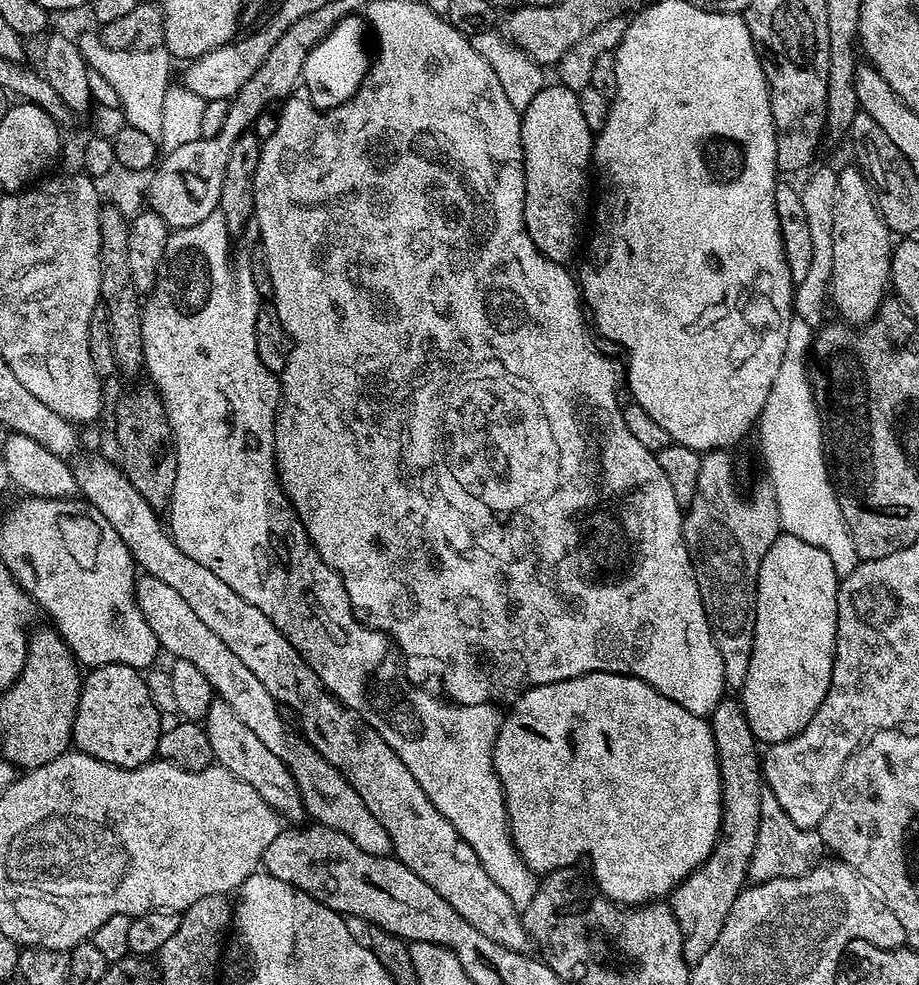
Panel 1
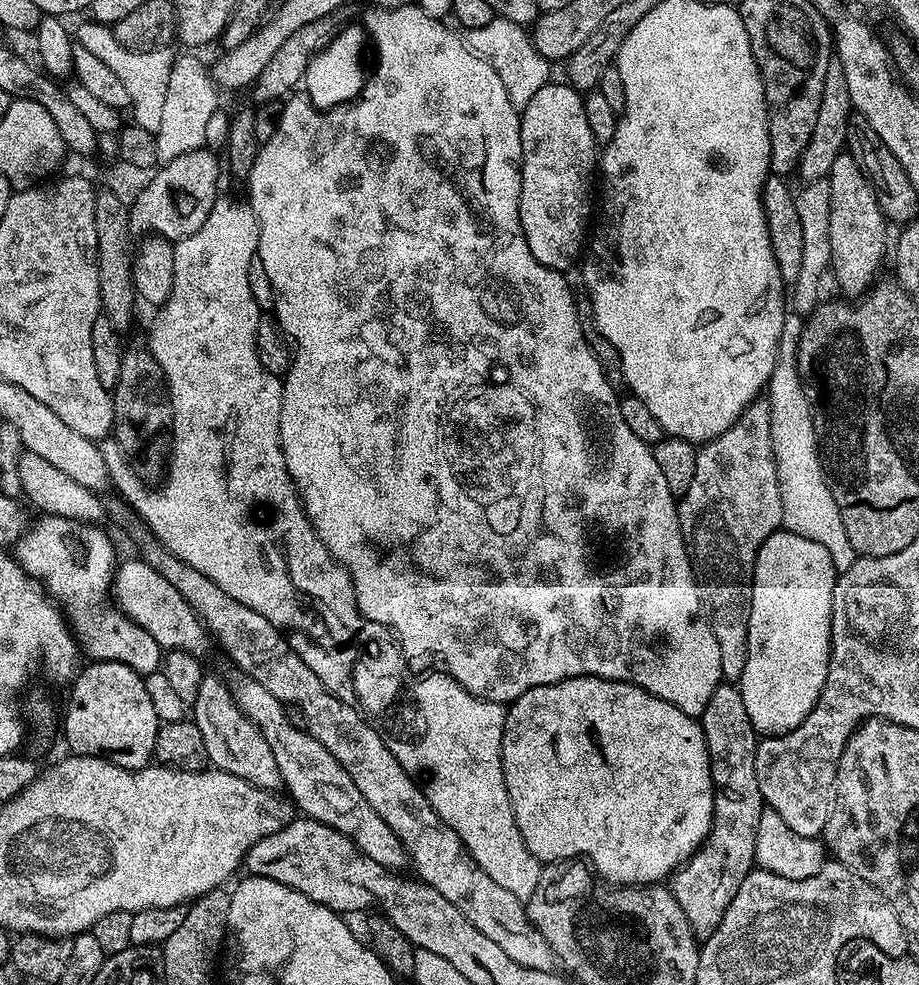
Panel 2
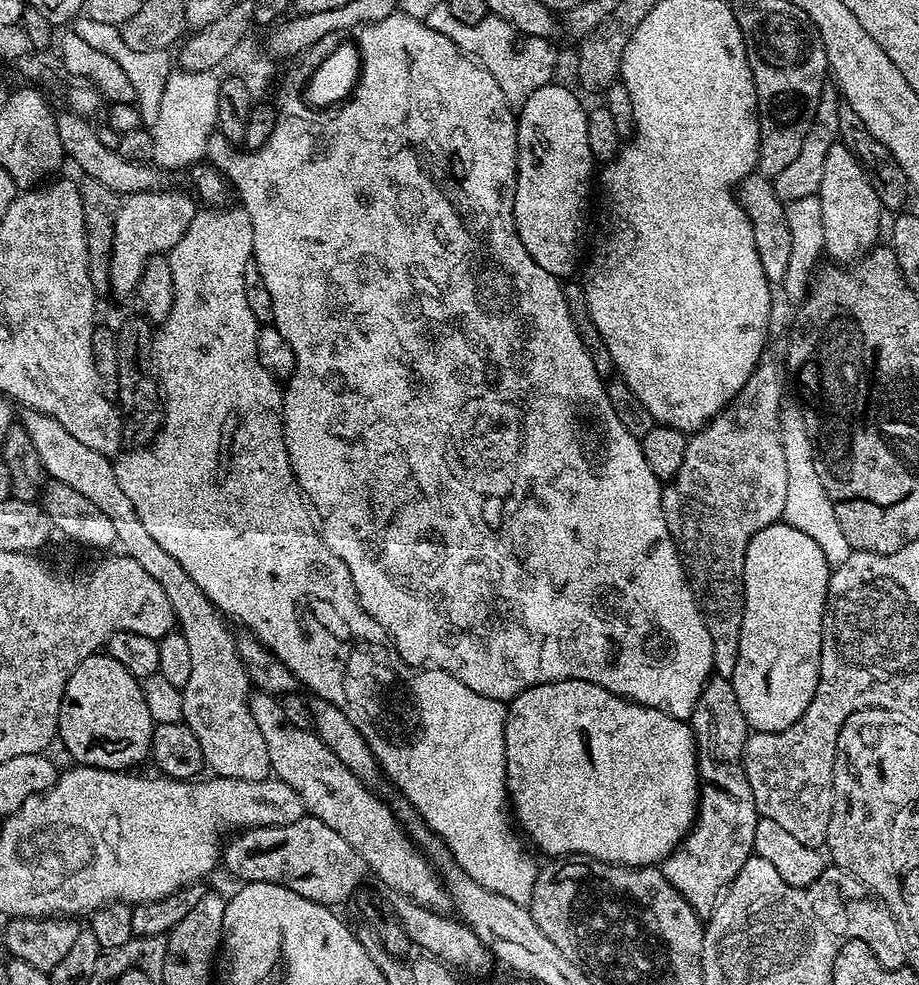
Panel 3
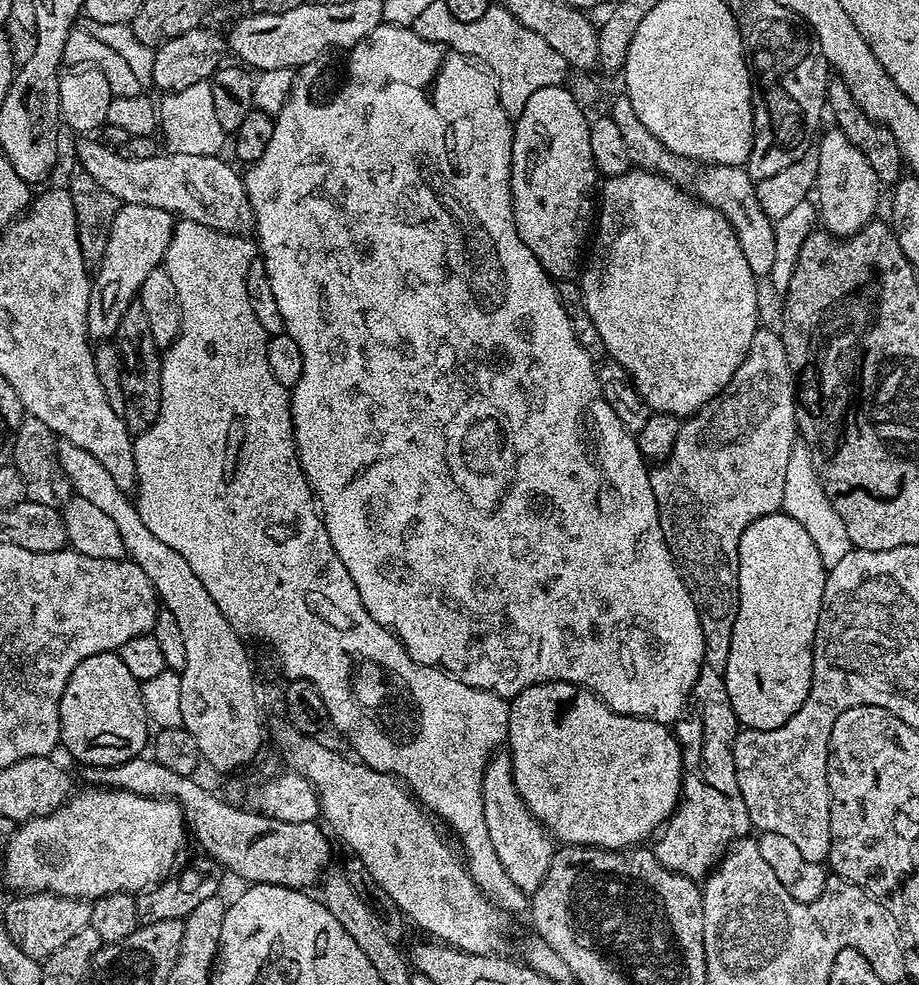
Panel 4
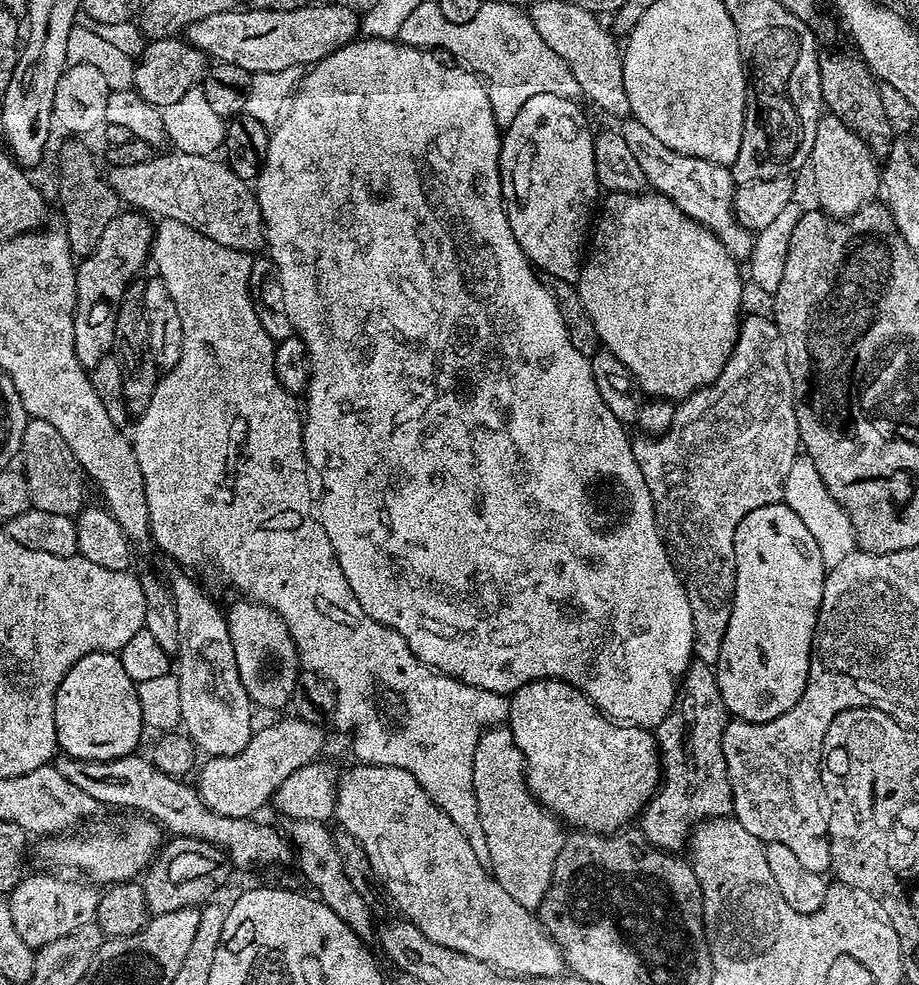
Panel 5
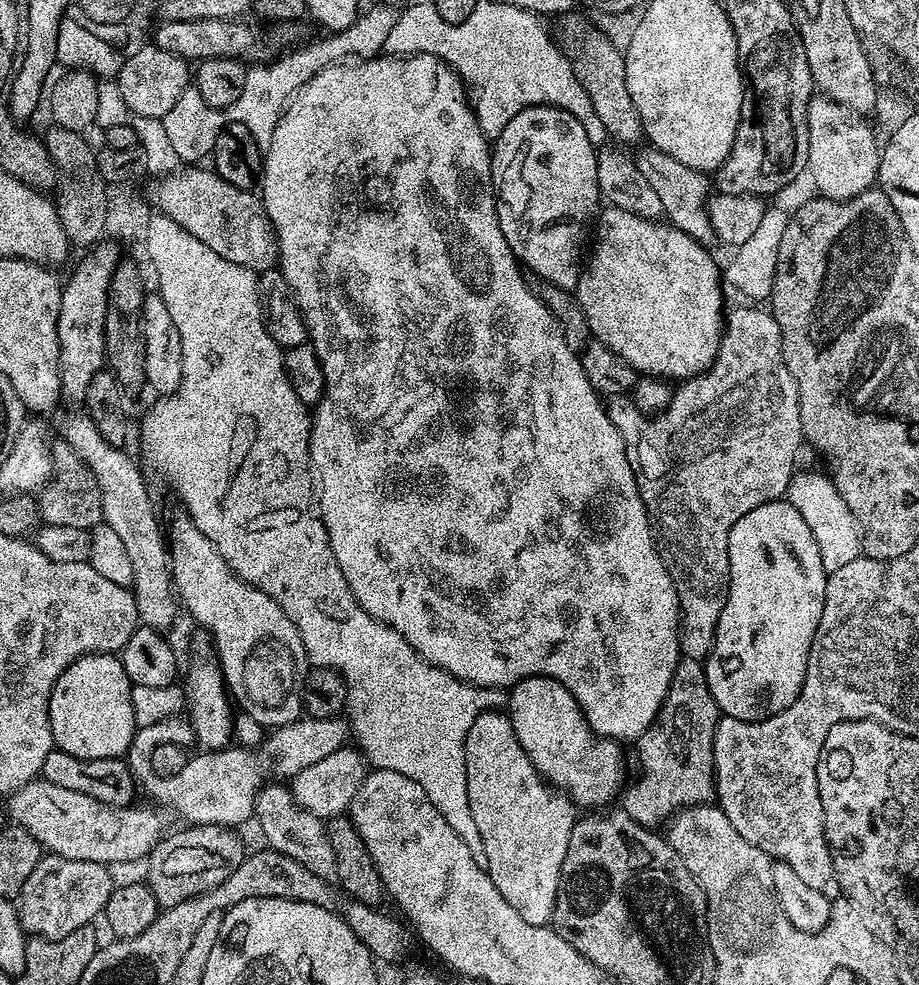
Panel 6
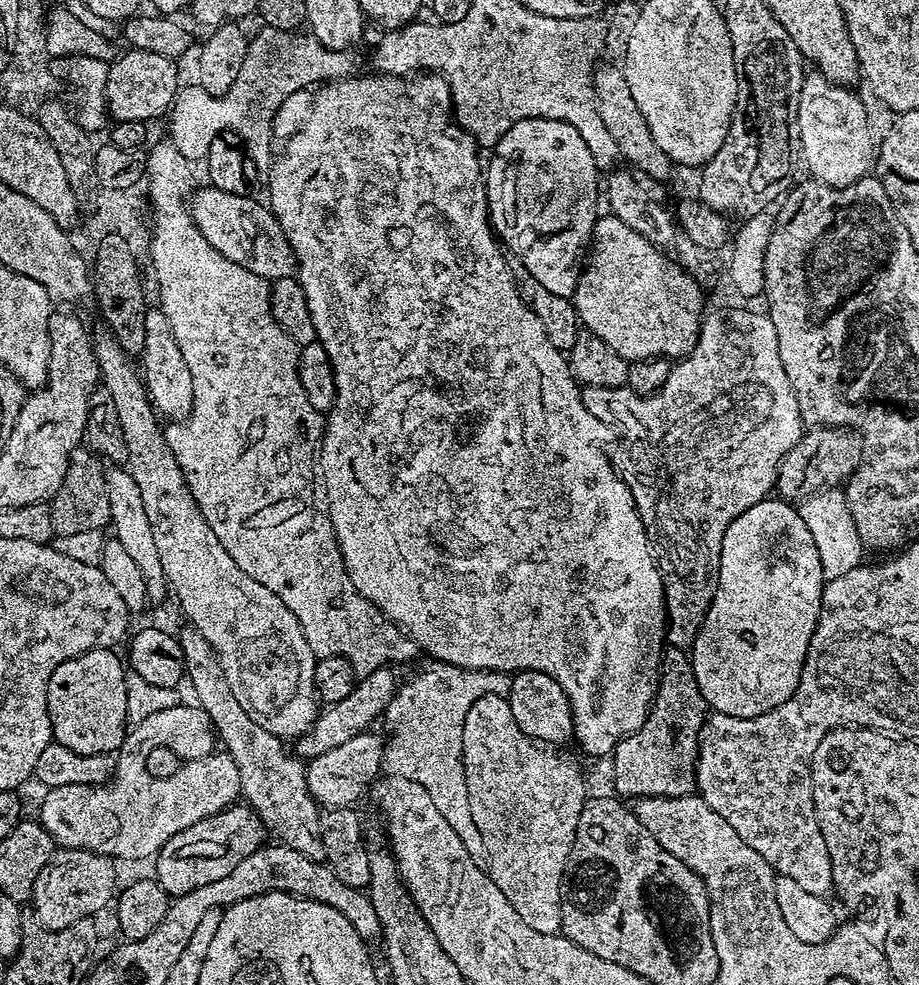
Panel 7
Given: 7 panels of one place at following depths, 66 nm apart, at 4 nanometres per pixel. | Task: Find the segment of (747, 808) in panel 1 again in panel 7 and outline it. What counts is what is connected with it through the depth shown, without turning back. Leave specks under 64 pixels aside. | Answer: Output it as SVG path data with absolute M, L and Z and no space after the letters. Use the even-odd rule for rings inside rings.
M669 647L646 722L637 732L619 740L611 754L615 795L620 798L693 795L697 791L696 756L700 753L700 731L705 719L706 705L694 678L689 653L683 648Z

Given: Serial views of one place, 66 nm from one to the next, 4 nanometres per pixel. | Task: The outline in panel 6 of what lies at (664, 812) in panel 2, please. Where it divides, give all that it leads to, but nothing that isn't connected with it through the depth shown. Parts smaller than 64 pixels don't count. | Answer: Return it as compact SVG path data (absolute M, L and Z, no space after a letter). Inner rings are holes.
M528 676L512 685L506 708L514 734L538 774L565 792L573 804L584 810L600 810L619 797L626 784L623 747L592 731L566 686L549 676Z

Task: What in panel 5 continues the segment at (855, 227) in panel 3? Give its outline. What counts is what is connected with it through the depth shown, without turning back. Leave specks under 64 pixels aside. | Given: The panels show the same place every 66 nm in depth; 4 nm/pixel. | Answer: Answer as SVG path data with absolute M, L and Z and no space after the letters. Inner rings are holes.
M821 115L818 130L814 130L814 146L810 157L812 184L816 187L819 211L827 216L843 218L854 214L862 206L873 203L881 191L881 169L877 157L838 117Z

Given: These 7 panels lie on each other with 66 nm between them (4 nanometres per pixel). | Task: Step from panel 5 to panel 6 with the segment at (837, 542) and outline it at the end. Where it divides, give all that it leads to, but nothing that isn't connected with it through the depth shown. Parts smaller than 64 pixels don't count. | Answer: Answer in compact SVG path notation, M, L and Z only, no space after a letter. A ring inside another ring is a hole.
M797 471L793 475L792 481L788 483L786 499L789 504L794 506L794 510L798 510L798 514L802 514L806 526L810 526L810 534L814 534L814 542L818 542L818 554L822 554L822 566L828 572L833 572L834 570L842 570L842 566L854 562L862 554L858 539L860 527L854 514L850 514L850 506L846 506L846 501L838 494L834 482L823 471L821 472Z

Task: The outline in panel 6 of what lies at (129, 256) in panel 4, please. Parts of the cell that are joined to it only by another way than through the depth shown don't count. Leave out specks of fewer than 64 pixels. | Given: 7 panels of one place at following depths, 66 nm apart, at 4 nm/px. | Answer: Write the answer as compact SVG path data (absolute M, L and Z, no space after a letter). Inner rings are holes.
M104 238L87 249L84 261L76 273L63 285L58 314L58 342L60 343L60 387L65 397L83 401L88 395L90 378L106 364L104 350L104 319L108 309L108 291L116 268L120 265L121 245L115 239Z

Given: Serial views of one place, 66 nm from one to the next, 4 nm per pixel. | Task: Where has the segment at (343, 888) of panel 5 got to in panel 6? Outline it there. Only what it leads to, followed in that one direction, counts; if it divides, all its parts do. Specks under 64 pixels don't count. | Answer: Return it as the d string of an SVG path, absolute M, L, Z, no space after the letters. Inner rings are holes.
M268 782L256 795L255 823L260 823L260 832L269 849L286 854L286 858L294 858L294 862L302 862L306 870L318 874L329 882L336 880L336 863L334 862L334 846L330 846L328 826L319 816L310 814L294 798L291 787L284 782Z

